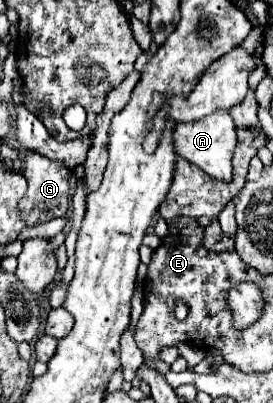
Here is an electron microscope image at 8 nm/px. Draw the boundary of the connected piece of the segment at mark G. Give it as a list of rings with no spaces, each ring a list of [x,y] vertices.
[[[26,153],[24,157],[24,177],[28,179],[28,191],[20,201],[22,217],[28,225],[50,221],[54,217],[64,217],[70,209],[70,177],[72,169],[66,169],[60,161],[50,161],[38,153]]]

